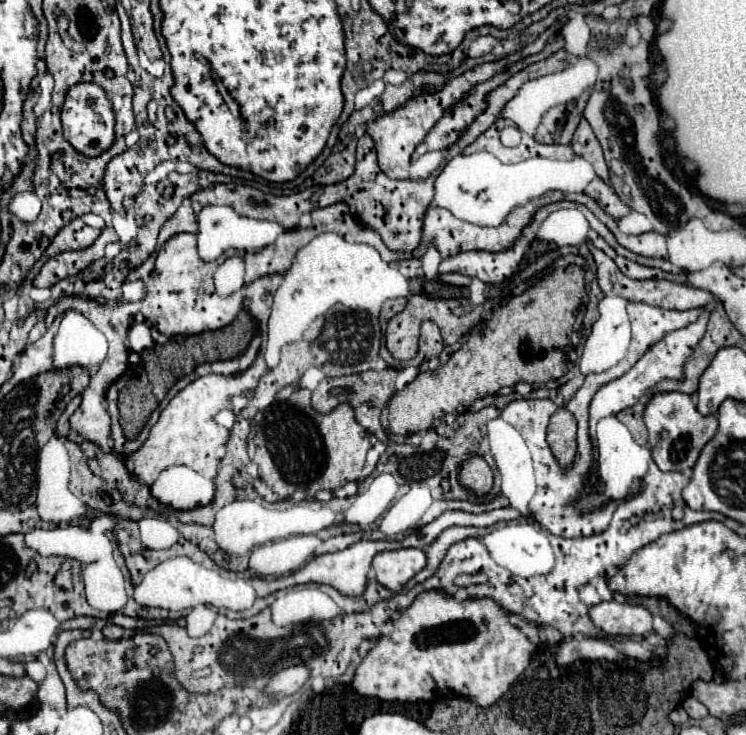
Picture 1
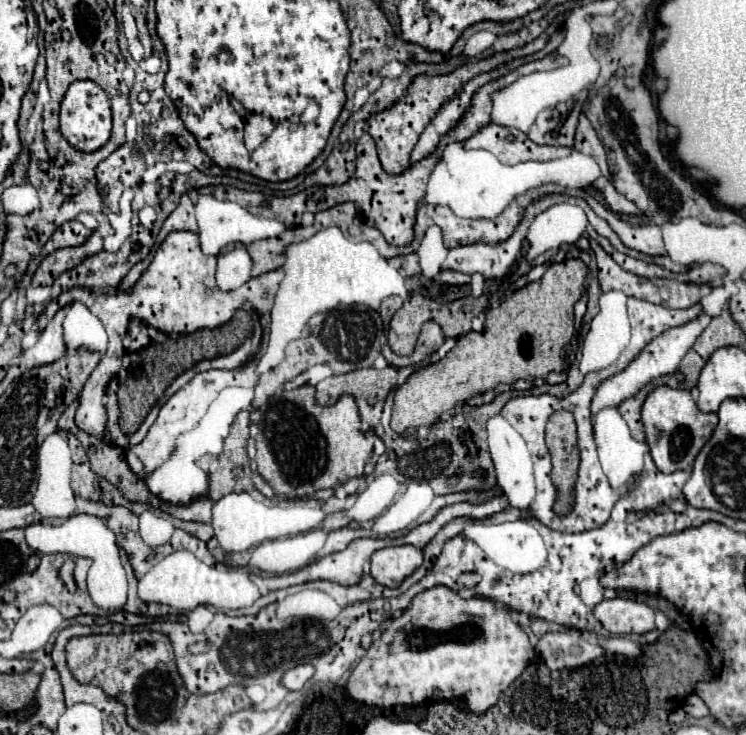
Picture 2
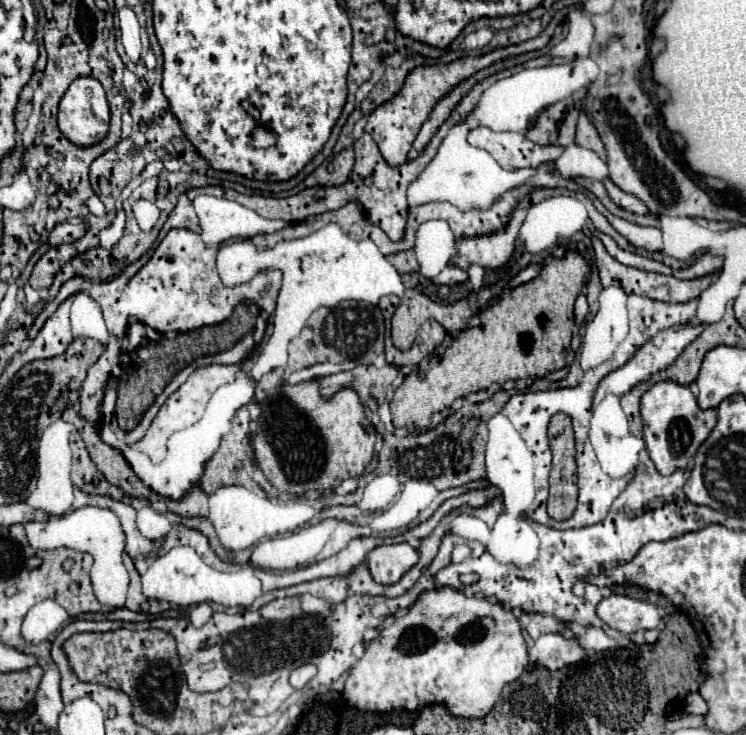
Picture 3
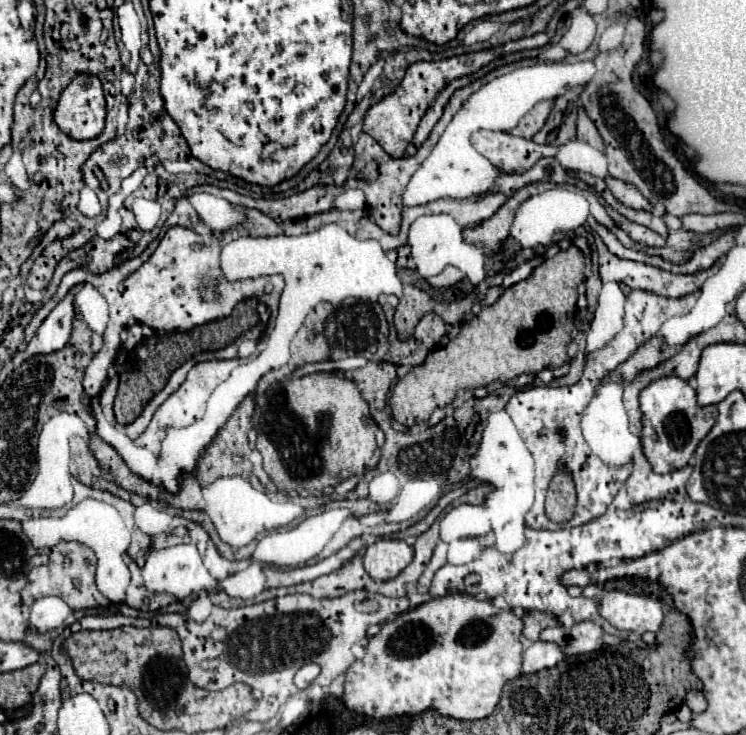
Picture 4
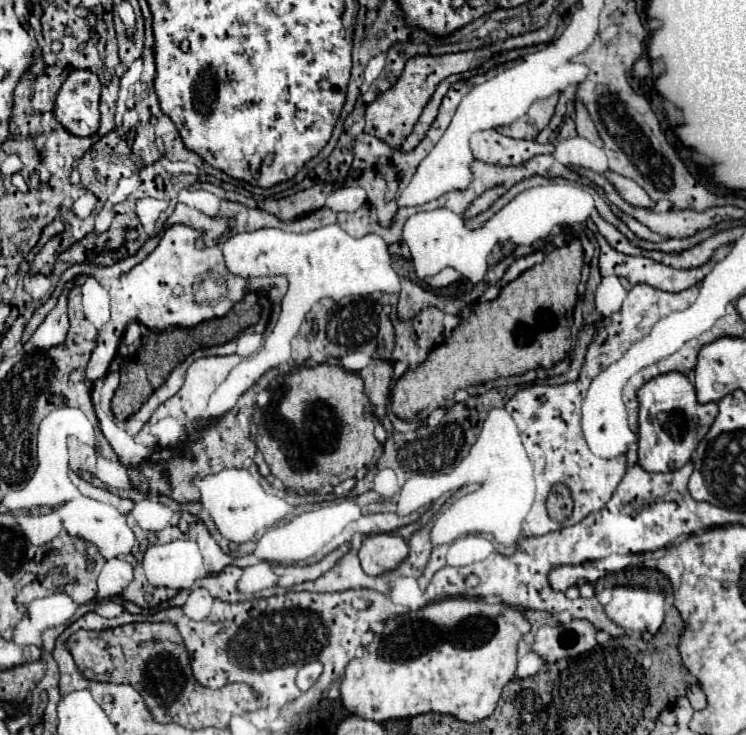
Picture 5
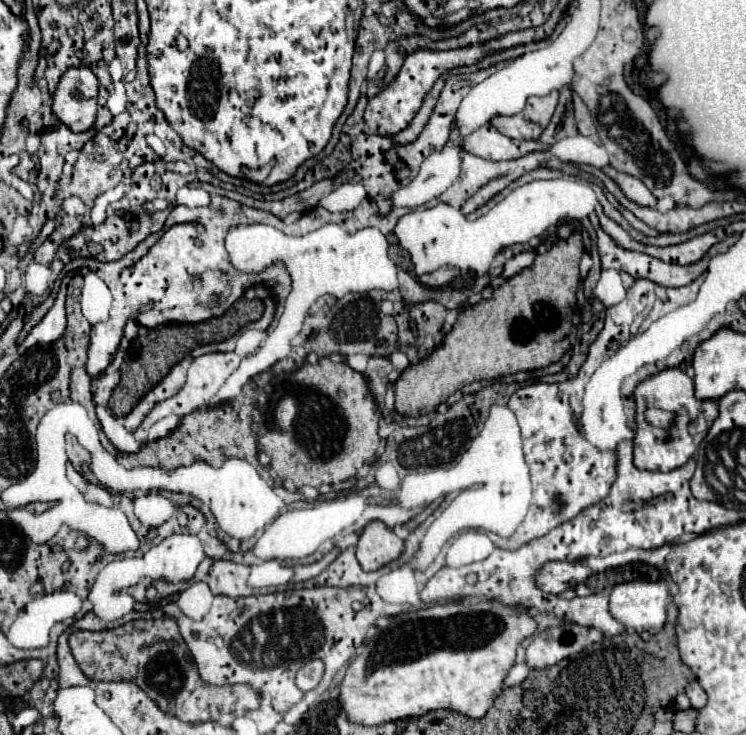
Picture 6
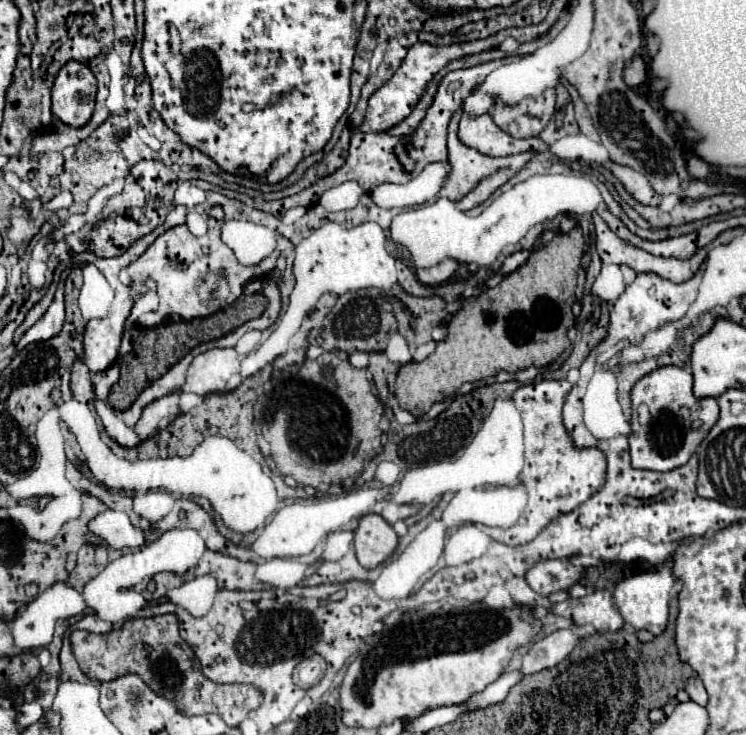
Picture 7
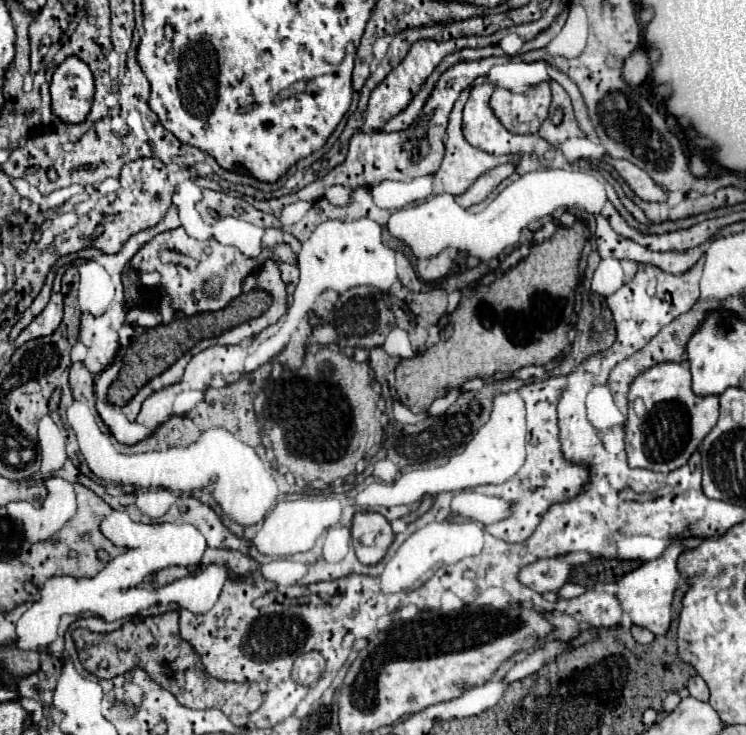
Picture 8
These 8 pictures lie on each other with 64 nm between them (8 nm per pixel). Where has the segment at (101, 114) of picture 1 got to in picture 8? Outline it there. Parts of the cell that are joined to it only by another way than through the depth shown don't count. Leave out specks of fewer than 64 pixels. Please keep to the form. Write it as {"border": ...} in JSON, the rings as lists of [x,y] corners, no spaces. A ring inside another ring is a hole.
{"border":[[[70,56],[64,60],[52,78],[52,112],[66,124],[80,124],[86,120],[94,100],[94,76],[82,60]]]}

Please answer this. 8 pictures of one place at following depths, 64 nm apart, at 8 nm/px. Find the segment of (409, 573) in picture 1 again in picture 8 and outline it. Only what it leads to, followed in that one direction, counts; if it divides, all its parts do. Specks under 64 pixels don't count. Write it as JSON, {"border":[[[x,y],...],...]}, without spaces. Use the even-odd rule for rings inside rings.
{"border":[[[360,512],[352,522],[352,542],[358,560],[366,566],[374,566],[386,556],[394,542],[394,532],[382,514]]]}

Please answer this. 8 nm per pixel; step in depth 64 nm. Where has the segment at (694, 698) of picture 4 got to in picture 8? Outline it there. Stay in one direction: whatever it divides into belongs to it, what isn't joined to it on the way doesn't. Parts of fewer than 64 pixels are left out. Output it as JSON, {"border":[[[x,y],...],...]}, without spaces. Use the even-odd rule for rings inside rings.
{"border":[[[694,676],[694,678],[690,678],[688,680],[688,692],[696,698],[696,700],[702,700],[702,702],[708,702],[708,696],[710,696],[710,692],[708,692],[708,686],[706,686],[706,682],[700,678],[700,676]]]}

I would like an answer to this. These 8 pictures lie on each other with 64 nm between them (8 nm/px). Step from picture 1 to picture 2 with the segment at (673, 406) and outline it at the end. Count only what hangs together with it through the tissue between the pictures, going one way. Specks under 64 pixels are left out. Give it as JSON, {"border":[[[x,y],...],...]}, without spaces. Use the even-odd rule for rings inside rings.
{"border":[[[658,386],[654,392],[648,394],[642,406],[642,422],[646,428],[646,442],[658,470],[670,474],[676,470],[688,470],[692,466],[702,446],[710,440],[718,424],[718,416],[700,412],[688,390],[672,390],[668,386]]]}

